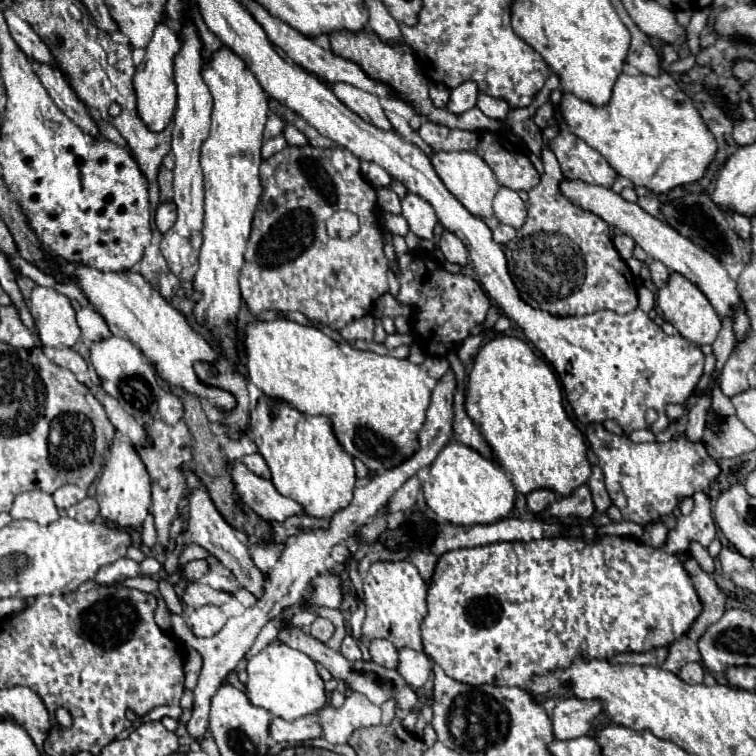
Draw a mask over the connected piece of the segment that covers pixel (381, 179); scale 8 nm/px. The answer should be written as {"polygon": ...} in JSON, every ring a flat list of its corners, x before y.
{"polygon":[[362,160,360,164,362,164,362,174,364,174,364,178,366,178,374,188,388,188,388,186,390,186,392,176,390,176,382,166,378,166,378,164,374,164,374,162,366,162,366,160]]}

